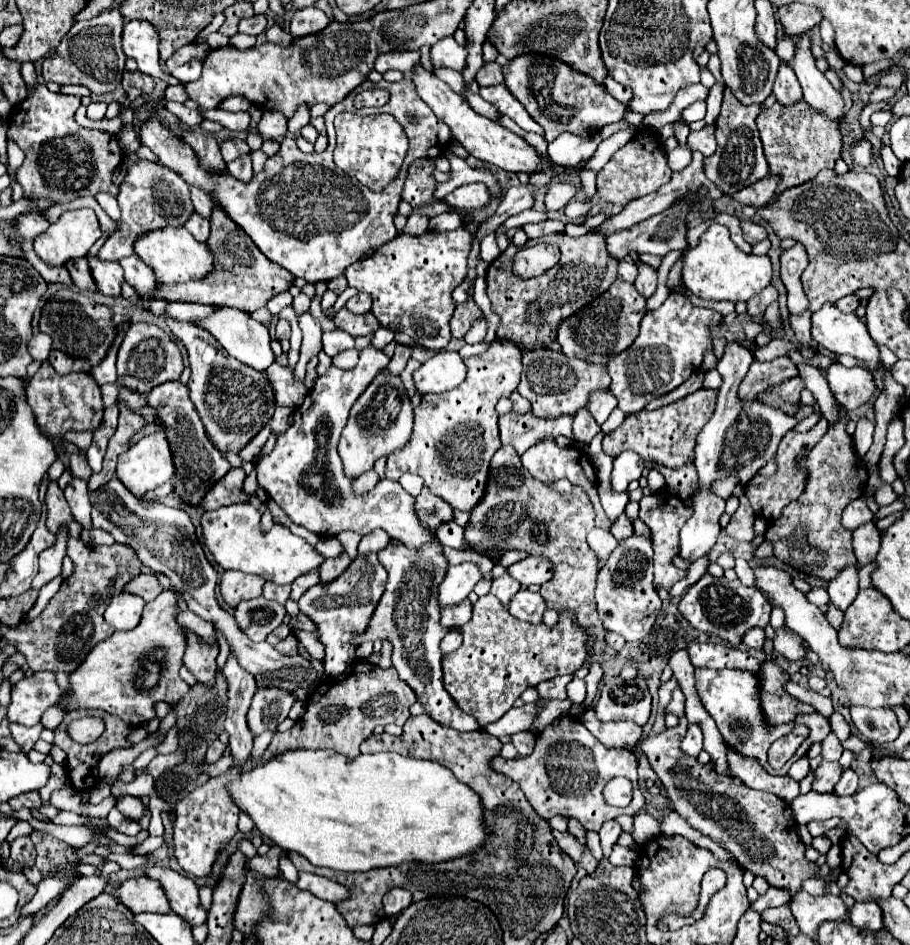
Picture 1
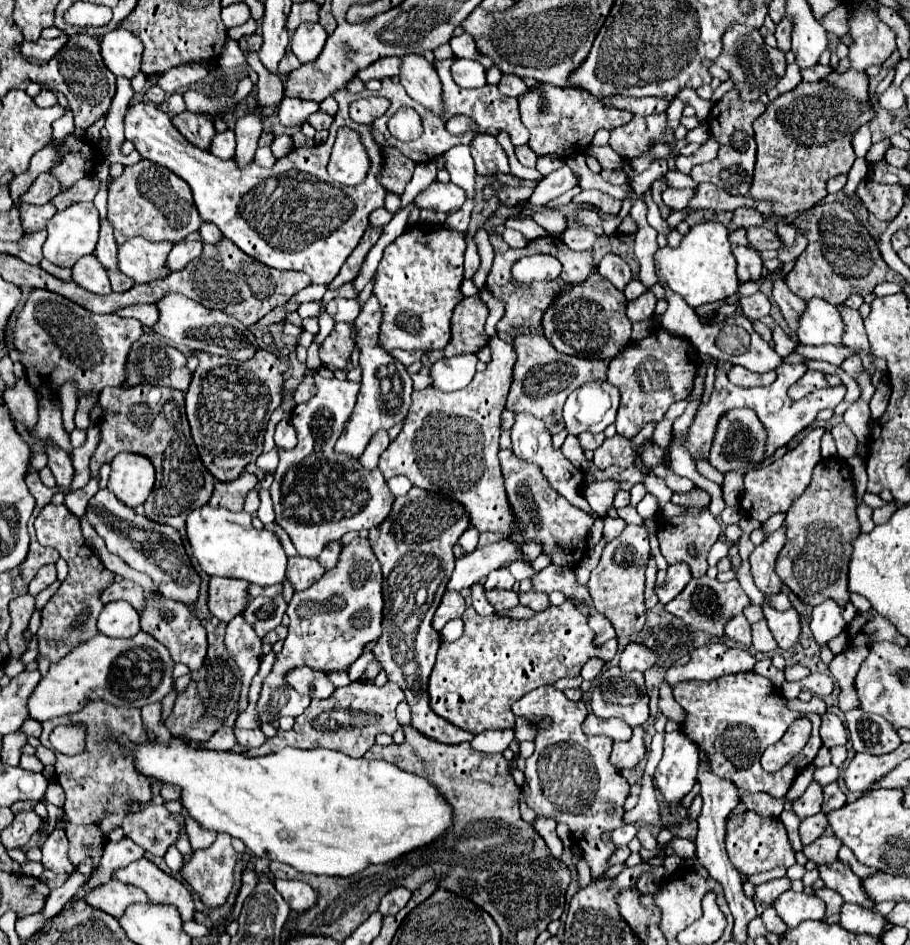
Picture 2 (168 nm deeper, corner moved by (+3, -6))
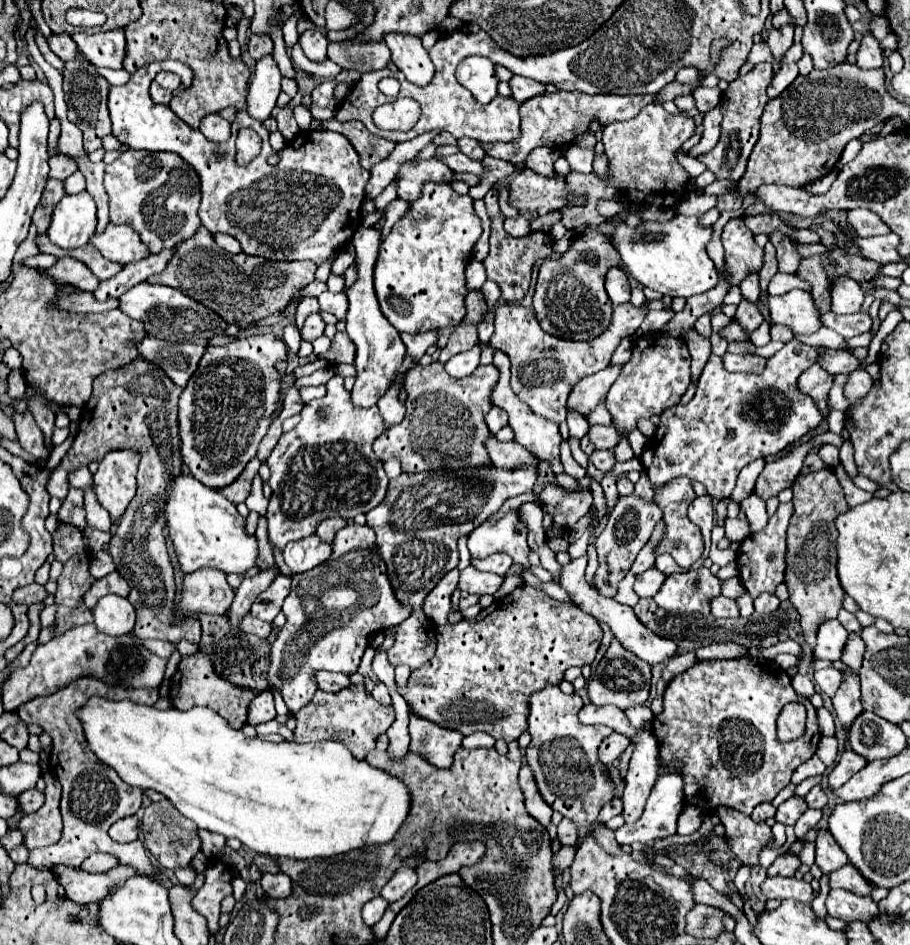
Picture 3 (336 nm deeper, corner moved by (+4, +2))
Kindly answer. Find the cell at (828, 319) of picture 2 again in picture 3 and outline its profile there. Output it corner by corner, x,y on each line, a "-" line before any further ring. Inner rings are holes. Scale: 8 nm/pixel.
793,289
781,297
769,295
767,301
769,301
773,323
789,325
795,333
801,333
801,335
815,333
821,327
819,313
815,311
815,305
813,305
813,297
807,291

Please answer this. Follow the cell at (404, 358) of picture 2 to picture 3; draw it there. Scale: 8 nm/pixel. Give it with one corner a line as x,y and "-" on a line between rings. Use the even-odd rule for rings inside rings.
427,331
427,333
415,333
415,335
409,335
409,333
401,333
401,339
407,347
407,353
415,355
415,357
423,357
425,351
437,343
437,337
439,337
439,331

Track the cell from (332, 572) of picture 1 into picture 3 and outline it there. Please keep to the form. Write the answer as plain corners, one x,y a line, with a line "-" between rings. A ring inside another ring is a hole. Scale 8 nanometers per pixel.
329,517
329,519
323,519
321,523
319,523
319,527
317,527
317,535
321,537
321,539
325,539
325,541
333,541
333,537
335,537
335,533
341,529
341,527
345,527
347,525
347,521
343,519
343,517

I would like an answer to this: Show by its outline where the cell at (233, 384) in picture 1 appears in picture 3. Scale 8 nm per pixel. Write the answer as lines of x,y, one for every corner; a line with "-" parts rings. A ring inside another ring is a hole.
257,335
257,337
237,339
237,341
229,343
229,345
215,345
215,347
211,347
211,349
205,351
205,355
203,355
203,359
201,359
197,371
193,373
193,379
189,381
189,385
183,389
183,393
181,393
181,397
179,397
179,439
181,439
181,461
183,461
183,465
187,465
187,469
191,471
191,475
193,475
195,479
199,479
203,485
207,485
207,487
211,487
211,489
223,489
223,487
231,485
231,483
241,475
241,471
245,469
245,465
257,455
259,443
263,441
263,437
265,437
267,431
269,431
271,417
273,417
273,413
277,411
277,407
281,405
281,401
279,401
281,379
279,379
279,373
275,371
275,363
281,361
281,359
287,359
287,347
285,347
285,343
283,343
281,339
277,339
275,335
-
263,381
273,381
273,397
271,397
271,393
269,393
269,387
267,387
267,393
263,391
261,385
267,385
267,383
263,383

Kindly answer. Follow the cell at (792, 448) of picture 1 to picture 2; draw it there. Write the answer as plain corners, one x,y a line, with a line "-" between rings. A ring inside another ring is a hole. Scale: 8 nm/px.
818,427
814,431
810,431
796,449
788,451
782,459
758,467
750,473
746,473
744,477
744,493
740,499
740,509
744,511
746,517
752,517
760,523
764,523
766,519
770,519
776,513
786,513
790,509
790,505
804,493
804,489
810,485
812,479
812,469
814,465
822,459
820,457
820,439
824,435
824,429

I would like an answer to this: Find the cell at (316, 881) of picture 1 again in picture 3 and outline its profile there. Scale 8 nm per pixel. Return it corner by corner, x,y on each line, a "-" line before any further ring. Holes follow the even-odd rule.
263,873
261,875
261,889
265,891
265,895
273,897
273,899
283,899
289,897
291,891
291,879
285,873

